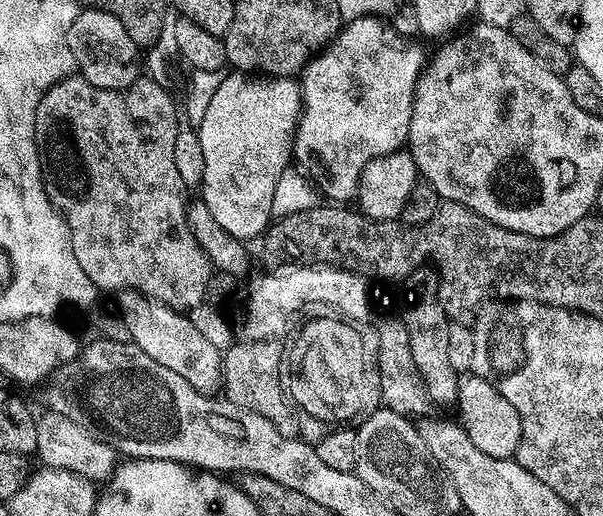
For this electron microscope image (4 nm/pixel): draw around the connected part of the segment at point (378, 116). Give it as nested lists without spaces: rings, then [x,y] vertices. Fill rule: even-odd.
[[[359,17],[347,22],[341,28],[338,36],[323,50],[324,69],[319,69],[316,63],[309,63],[302,70],[302,77],[308,80],[308,105],[304,129],[312,127],[312,135],[322,135],[330,143],[342,145],[342,169],[320,169],[332,185],[323,196],[332,203],[348,203],[357,196],[360,182],[360,170],[370,159],[381,157],[387,153],[395,153],[405,148],[410,129],[412,114],[412,96],[416,90],[416,80],[426,64],[426,53],[418,49],[409,38],[400,37],[387,20],[380,17]]]

